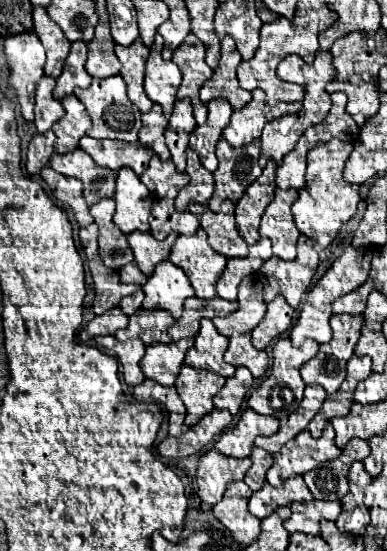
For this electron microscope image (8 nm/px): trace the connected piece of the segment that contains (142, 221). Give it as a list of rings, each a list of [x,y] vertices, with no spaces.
[[[128,167],[118,171],[114,201],[116,201],[116,213],[112,221],[122,233],[150,231],[148,217],[154,199],[148,193],[148,189],[142,185],[138,175],[132,173],[132,169]]]

